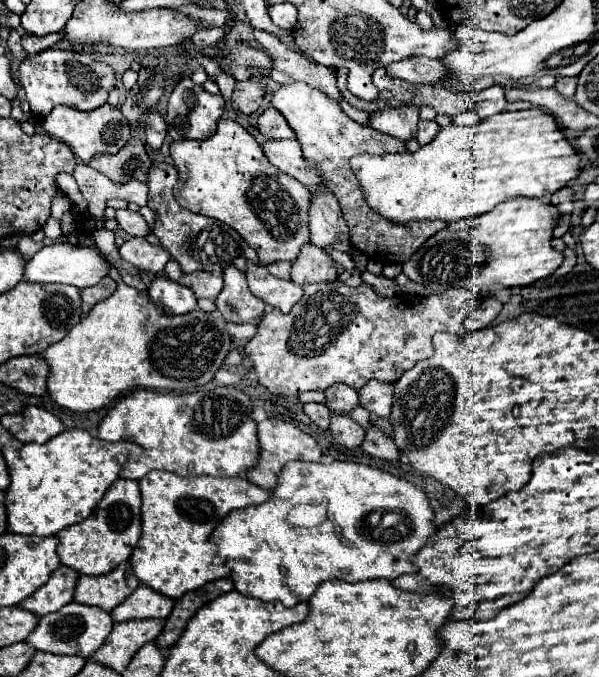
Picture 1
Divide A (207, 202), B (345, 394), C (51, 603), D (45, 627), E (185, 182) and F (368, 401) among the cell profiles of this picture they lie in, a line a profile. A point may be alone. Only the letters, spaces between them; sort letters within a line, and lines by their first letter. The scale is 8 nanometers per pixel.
A E
B
C
D
F

